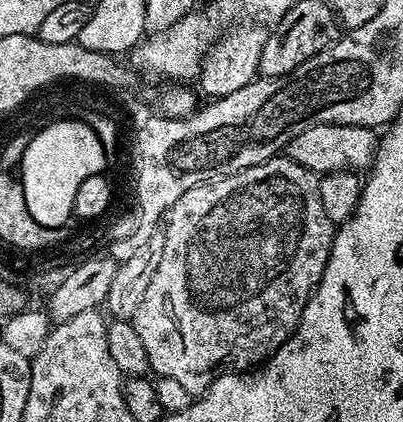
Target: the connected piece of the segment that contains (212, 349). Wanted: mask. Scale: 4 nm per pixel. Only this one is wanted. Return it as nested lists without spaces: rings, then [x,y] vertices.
[[[286,155],[271,157],[265,163],[257,163],[257,167],[245,167],[245,171],[237,171],[228,177],[219,177],[215,181],[185,191],[177,203],[173,203],[170,213],[165,218],[165,251],[162,252],[161,263],[158,264],[157,275],[153,275],[153,283],[145,290],[145,299],[141,299],[137,311],[131,316],[130,322],[145,347],[145,355],[149,355],[150,372],[173,379],[181,383],[185,391],[192,395],[201,395],[223,373],[241,373],[252,367],[262,366],[268,357],[277,352],[295,333],[301,315],[305,311],[311,292],[319,285],[321,275],[327,266],[331,244],[335,238],[336,226],[325,215],[324,204],[321,203],[319,190],[320,178],[311,170],[301,167]]]

